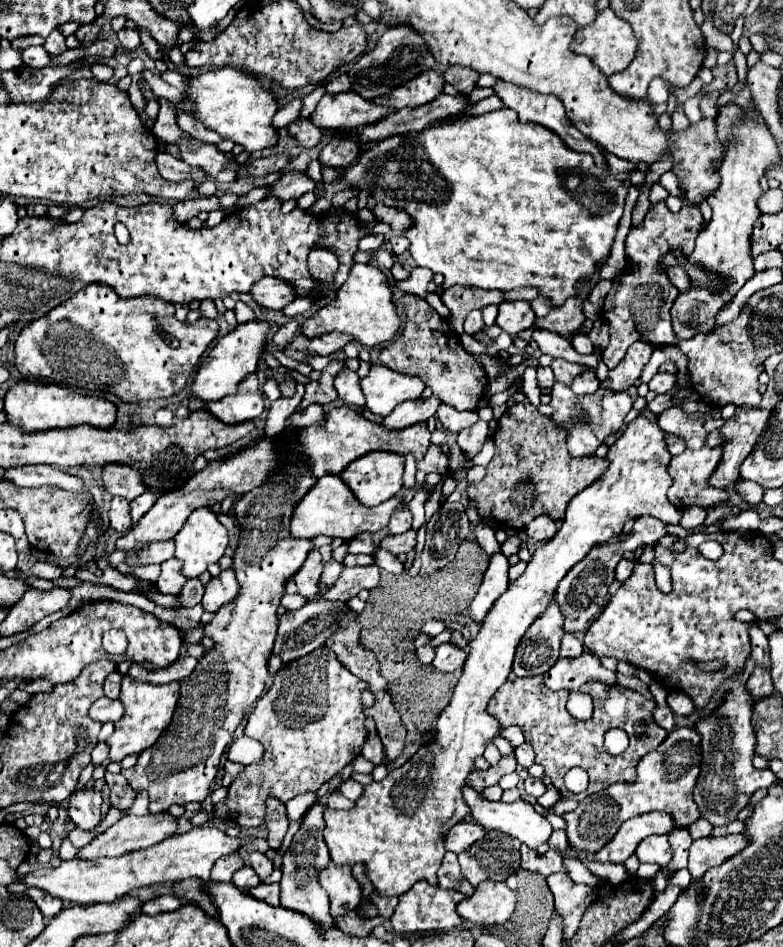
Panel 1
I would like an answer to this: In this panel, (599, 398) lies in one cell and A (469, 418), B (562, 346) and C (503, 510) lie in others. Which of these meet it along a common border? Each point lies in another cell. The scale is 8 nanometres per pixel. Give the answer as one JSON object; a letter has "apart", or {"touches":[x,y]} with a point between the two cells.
{"A":"apart","B":"apart","C":{"touches":[566,440]}}

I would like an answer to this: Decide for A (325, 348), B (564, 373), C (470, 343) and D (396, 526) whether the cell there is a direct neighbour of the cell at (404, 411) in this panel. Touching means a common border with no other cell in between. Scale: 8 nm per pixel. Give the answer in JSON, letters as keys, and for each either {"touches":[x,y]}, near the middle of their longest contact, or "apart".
{"A":"apart","B":"apart","C":"apart","D":"apart"}

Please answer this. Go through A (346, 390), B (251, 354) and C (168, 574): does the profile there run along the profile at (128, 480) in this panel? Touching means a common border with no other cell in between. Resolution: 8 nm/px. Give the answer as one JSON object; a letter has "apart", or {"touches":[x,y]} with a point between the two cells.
{"A":"apart","B":"apart","C":"apart"}

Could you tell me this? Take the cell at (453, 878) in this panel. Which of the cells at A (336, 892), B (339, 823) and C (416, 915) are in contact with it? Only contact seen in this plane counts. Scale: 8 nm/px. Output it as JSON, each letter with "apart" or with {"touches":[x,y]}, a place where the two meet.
{"A":"apart","B":{"touches":[438,868]},"C":{"touches":[452,888]}}

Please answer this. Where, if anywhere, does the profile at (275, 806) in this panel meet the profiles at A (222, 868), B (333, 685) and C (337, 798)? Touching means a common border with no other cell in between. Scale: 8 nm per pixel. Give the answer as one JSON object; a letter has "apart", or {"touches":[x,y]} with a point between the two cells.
{"A":"apart","B":{"touches":[266,805]},"C":"apart"}

